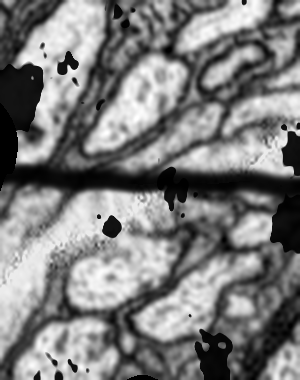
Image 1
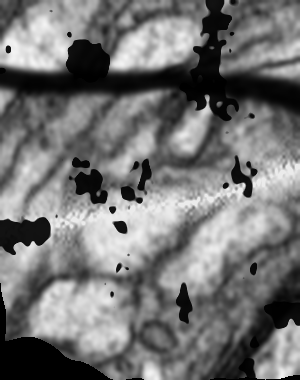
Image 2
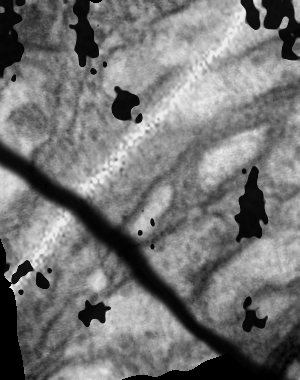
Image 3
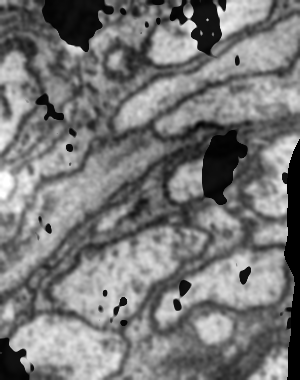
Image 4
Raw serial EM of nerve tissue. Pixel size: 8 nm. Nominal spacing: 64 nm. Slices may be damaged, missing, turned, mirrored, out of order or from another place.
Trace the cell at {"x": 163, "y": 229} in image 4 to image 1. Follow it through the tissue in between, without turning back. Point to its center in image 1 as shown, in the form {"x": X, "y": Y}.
{"x": 133, "y": 268}

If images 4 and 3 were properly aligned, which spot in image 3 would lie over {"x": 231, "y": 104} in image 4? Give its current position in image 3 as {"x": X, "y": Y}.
{"x": 256, "y": 73}

